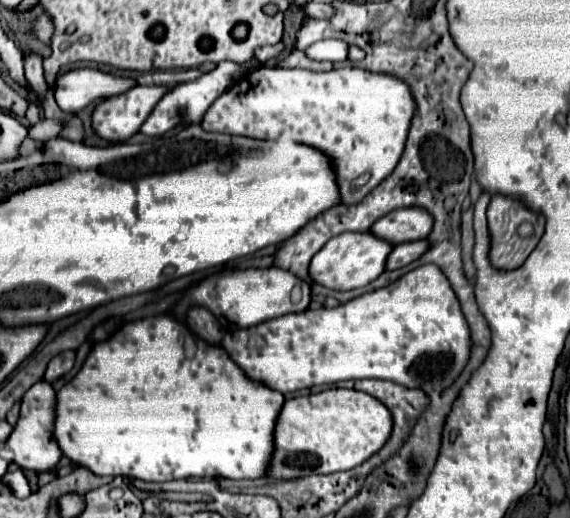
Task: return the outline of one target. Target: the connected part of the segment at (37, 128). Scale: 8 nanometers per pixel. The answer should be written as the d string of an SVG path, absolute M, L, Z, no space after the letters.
M41 119L37 125L33 125L29 129L29 137L37 139L37 141L49 141L53 137L59 137L63 127L65 127L65 121L59 121L59 119Z

